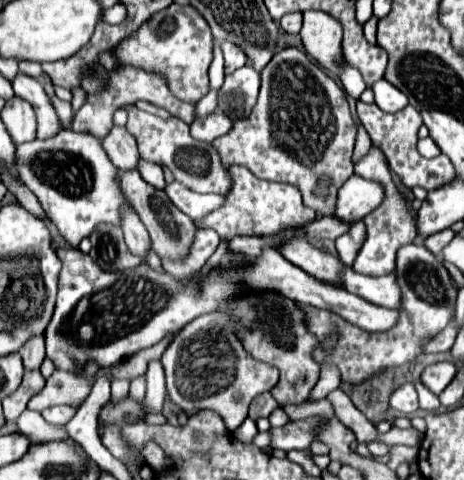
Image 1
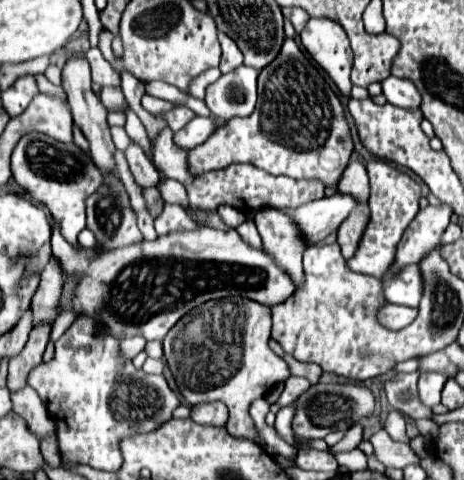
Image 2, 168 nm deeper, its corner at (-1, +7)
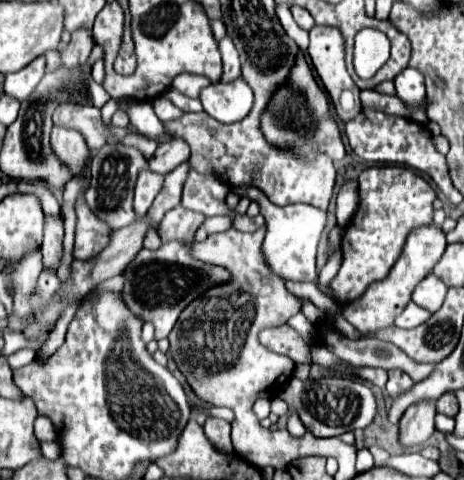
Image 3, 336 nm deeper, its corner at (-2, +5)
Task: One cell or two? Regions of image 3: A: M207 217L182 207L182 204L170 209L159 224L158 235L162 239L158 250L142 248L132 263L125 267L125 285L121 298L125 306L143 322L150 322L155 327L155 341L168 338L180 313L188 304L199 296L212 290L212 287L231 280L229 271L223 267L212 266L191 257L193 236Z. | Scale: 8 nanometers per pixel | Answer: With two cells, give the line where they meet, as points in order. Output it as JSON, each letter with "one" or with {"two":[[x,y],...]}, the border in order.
{"A":{"two":[[162,242],[169,240],[185,243],[192,242]]}}

